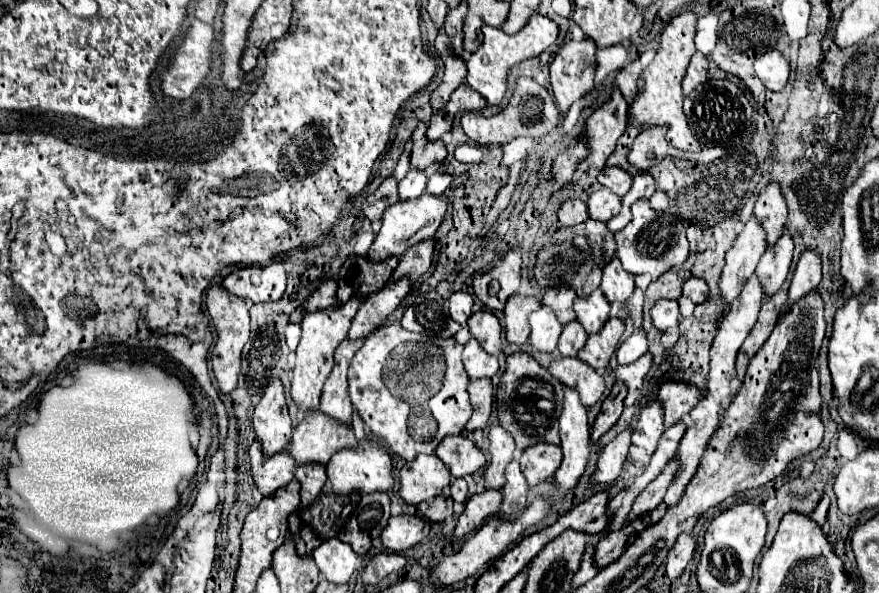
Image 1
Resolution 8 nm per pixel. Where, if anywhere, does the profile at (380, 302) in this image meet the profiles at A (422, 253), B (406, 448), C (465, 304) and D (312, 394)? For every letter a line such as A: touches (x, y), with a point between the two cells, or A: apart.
A: touches (402, 277)
B: touches (373, 330)
C: apart
D: touches (353, 316)

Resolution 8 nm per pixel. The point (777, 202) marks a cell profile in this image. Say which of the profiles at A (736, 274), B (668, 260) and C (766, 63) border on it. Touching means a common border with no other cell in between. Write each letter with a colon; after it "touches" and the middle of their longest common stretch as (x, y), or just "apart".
A: touches (762, 228)
B: apart
C: apart

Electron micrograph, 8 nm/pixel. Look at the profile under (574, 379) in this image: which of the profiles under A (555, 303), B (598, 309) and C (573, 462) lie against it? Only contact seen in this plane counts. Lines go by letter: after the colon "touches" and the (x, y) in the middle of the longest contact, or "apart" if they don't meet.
A: apart
B: apart
C: touches (577, 393)

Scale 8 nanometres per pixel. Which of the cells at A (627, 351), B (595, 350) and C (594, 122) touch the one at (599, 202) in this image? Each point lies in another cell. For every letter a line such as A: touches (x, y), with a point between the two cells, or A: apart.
A: apart
B: apart
C: apart

